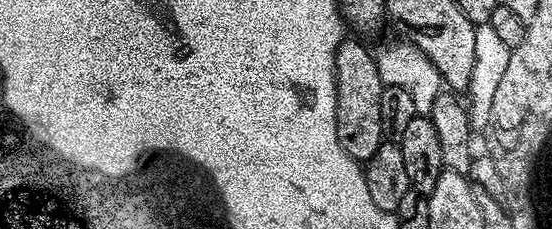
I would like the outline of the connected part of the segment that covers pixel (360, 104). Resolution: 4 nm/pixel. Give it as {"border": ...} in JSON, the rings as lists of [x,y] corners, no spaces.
{"border":[[[343,38],[336,49],[336,85],[338,86],[338,144],[346,154],[359,161],[373,157],[384,142],[381,123],[381,93],[384,88],[378,72],[379,60],[370,56],[362,43]]]}

